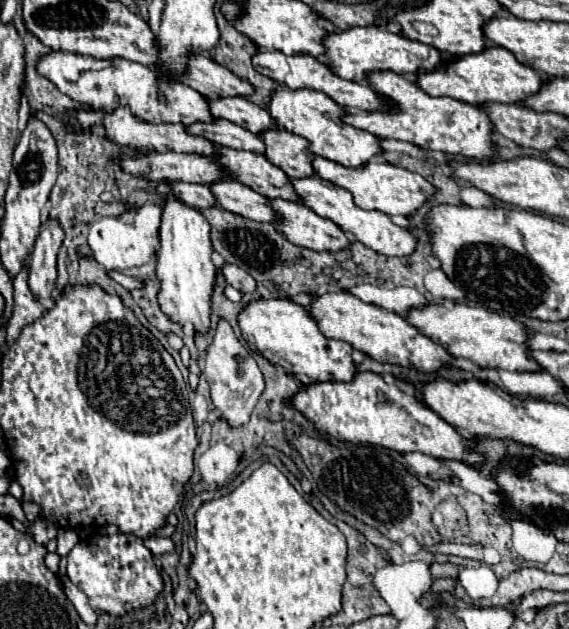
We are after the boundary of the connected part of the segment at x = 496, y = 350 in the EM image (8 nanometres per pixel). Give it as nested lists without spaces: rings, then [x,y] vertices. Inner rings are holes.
[[[425,304],[411,308],[403,318],[415,326],[421,334],[429,336],[435,344],[443,346],[455,358],[467,358],[481,368],[503,368],[515,372],[539,370],[535,360],[527,356],[527,330],[521,322],[515,322],[509,316],[499,316],[485,308],[473,308],[465,304]]]

